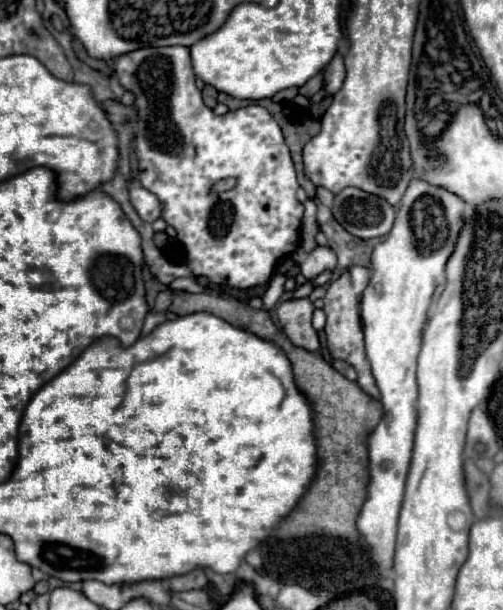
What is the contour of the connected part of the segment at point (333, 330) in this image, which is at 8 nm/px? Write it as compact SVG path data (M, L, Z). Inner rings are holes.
M354 265L348 271L344 271L338 279L328 283L328 291L324 295L324 313L326 313L326 339L328 339L328 351L334 359L342 359L350 363L358 373L358 385L374 399L380 399L380 391L376 387L376 381L372 379L370 363L366 359L364 349L364 331L362 331L362 293L370 283L370 269Z

